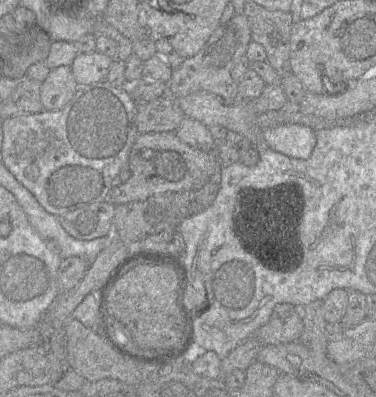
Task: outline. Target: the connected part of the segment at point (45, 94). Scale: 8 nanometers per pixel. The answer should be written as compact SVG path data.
M69 66L53 68L41 85L41 102L45 111L61 110L74 97L78 84Z

